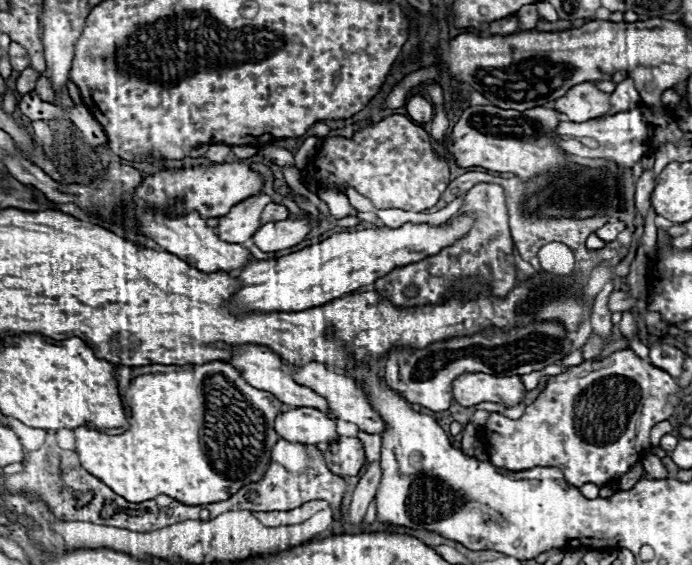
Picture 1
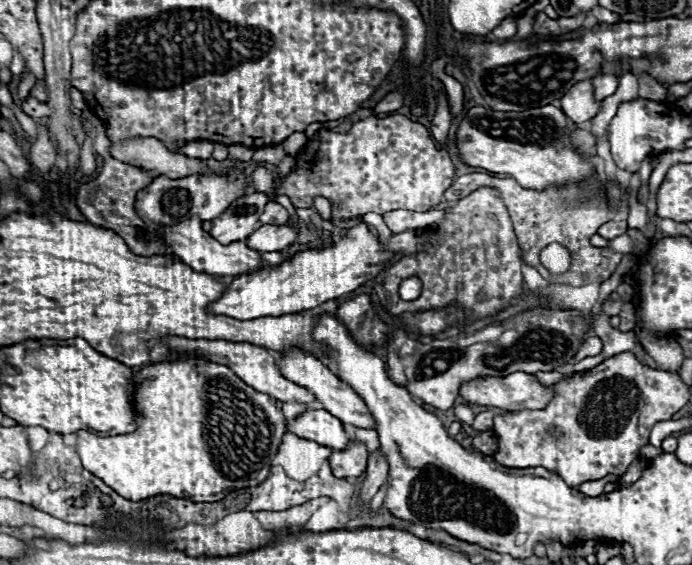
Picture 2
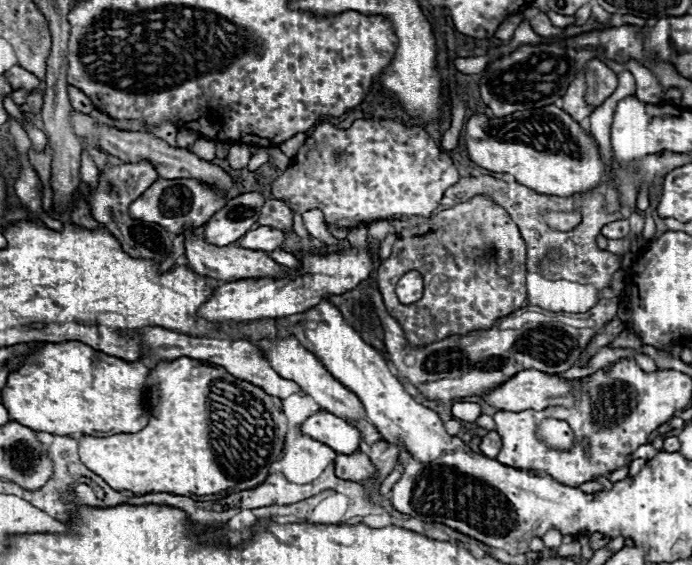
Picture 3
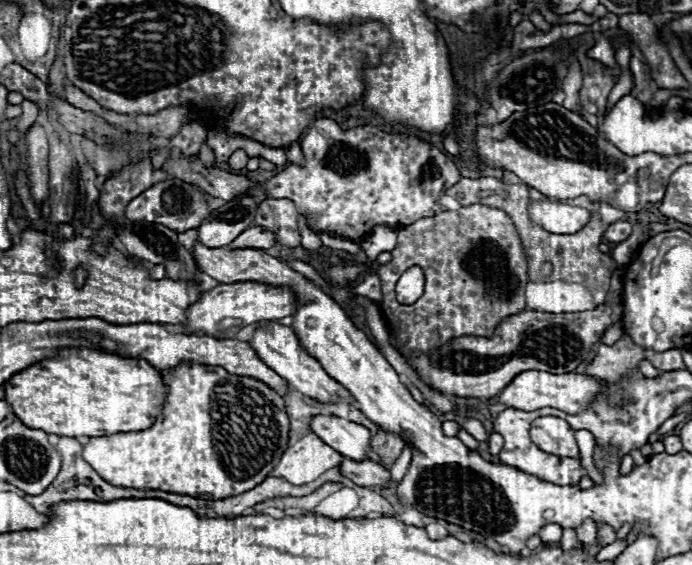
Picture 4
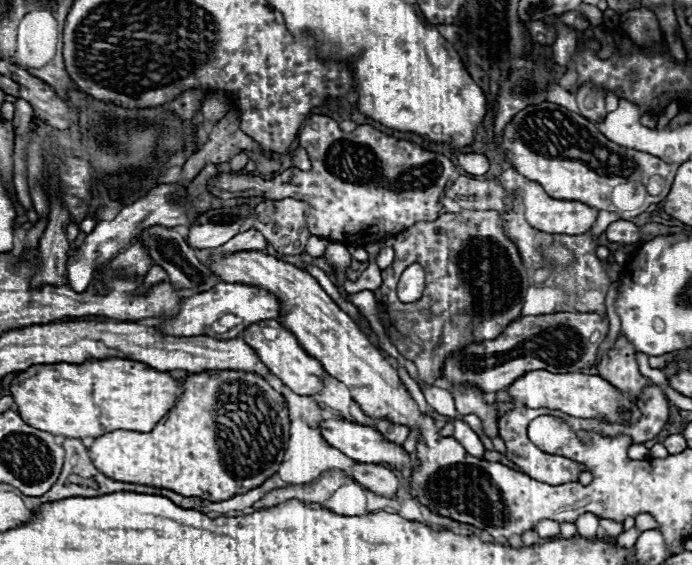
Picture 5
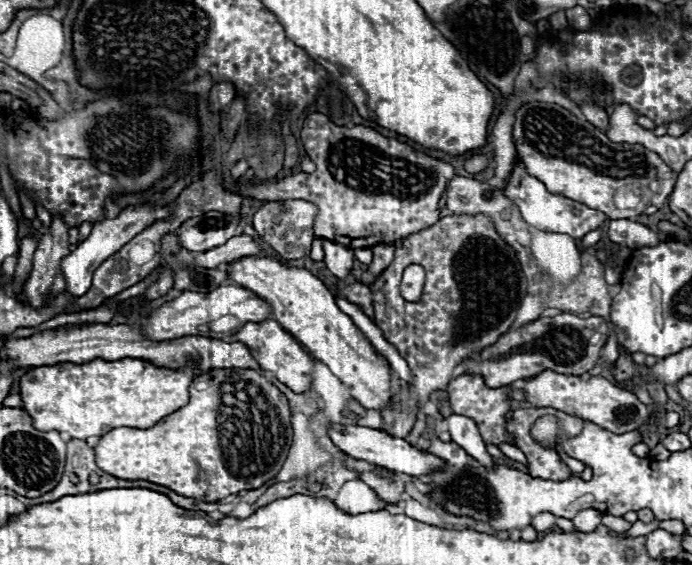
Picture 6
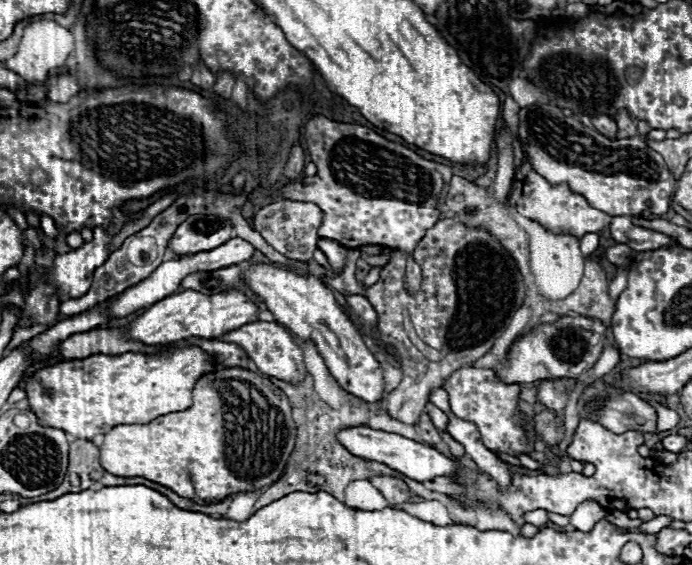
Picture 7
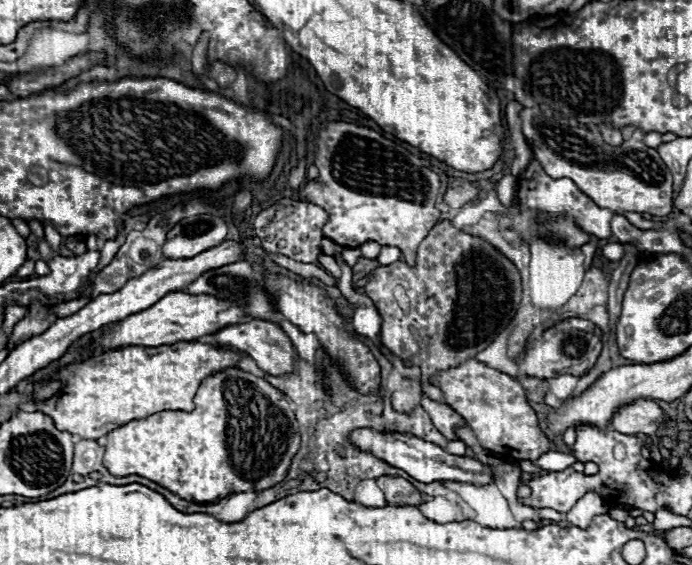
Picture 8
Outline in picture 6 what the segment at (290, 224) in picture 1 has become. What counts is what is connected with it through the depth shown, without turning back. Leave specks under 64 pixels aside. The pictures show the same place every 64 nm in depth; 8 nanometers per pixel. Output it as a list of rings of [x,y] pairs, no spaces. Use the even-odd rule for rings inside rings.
[[[234,236],[226,244],[214,248],[214,250],[206,250],[206,252],[198,254],[194,258],[194,262],[196,262],[196,266],[202,266],[202,268],[222,268],[222,266],[232,264],[240,258],[256,256],[258,252],[260,252],[260,248],[252,238]]]

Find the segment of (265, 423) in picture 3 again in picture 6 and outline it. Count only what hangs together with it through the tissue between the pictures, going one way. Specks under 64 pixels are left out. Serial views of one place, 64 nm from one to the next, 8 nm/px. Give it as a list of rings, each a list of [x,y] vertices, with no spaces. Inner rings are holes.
[[[210,370],[194,378],[190,402],[156,422],[152,428],[118,427],[104,434],[94,448],[96,464],[124,480],[148,480],[184,498],[220,502],[242,490],[256,490],[276,478],[292,446],[288,398],[256,370]]]

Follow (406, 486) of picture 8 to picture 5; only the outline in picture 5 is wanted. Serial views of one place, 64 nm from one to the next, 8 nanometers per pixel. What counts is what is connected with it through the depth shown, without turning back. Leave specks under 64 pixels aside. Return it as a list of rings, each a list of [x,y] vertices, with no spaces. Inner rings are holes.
[[[356,464],[352,466],[352,478],[356,482],[362,482],[362,486],[366,486],[368,490],[384,498],[394,498],[400,488],[398,476],[390,468],[384,468],[384,466]]]

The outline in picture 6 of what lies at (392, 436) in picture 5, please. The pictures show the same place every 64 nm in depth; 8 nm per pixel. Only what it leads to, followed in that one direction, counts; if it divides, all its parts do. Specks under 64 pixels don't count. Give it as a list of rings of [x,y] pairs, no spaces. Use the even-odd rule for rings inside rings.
[[[460,214],[460,216],[444,216],[434,226],[418,234],[412,234],[402,244],[396,244],[394,260],[380,274],[380,278],[370,286],[370,290],[372,290],[376,326],[384,332],[384,338],[398,348],[400,356],[408,362],[412,372],[414,394],[406,394],[406,386],[400,386],[398,394],[394,396],[394,406],[388,406],[386,410],[382,410],[382,418],[386,424],[384,432],[396,438],[406,438],[406,434],[412,430],[416,422],[418,408],[426,400],[430,400],[432,392],[442,390],[450,382],[454,368],[464,358],[470,358],[472,354],[492,346],[512,326],[516,312],[522,304],[522,298],[526,296],[526,276],[522,274],[518,266],[518,258],[514,256],[510,246],[502,242],[502,238],[498,236],[492,222],[486,216],[470,218],[466,214]],[[408,264],[420,264],[426,270],[426,284],[418,302],[404,300],[400,296],[400,290],[396,288],[396,274],[402,274]],[[408,346],[426,346],[426,350],[436,354],[436,360],[432,362],[420,348],[408,348]]]

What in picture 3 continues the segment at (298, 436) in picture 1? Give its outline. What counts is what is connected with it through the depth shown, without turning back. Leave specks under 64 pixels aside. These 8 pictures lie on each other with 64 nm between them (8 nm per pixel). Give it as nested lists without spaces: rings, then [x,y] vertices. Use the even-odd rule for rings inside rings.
[[[318,412],[310,416],[300,428],[304,434],[312,436],[314,440],[320,440],[322,444],[330,446],[338,454],[352,456],[354,452],[360,450],[360,444],[362,444],[360,430],[354,424],[330,412]]]

